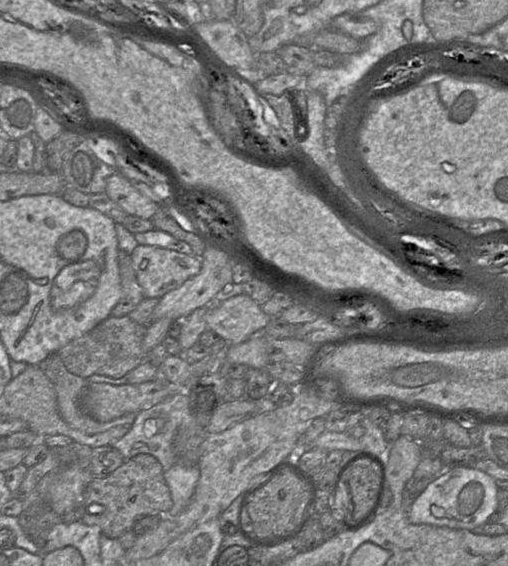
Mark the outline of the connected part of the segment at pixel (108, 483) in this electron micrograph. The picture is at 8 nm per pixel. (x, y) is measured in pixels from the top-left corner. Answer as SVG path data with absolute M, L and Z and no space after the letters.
M138 454L126 460L107 477L93 477L85 490L81 522L99 526L102 534L118 539L123 533L132 530L134 522L140 516L167 515L173 506L173 501L164 473L155 457L149 454Z

